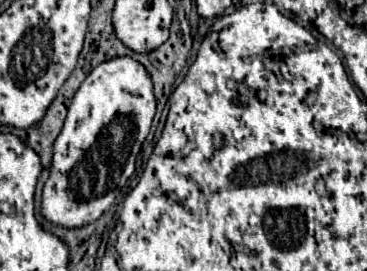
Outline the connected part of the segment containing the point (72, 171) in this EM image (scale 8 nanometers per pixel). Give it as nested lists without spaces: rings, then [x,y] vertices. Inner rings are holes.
[[[130,56],[112,58],[96,66],[78,88],[68,108],[64,128],[54,142],[50,176],[42,188],[42,216],[52,224],[58,224],[68,230],[96,222],[114,204],[118,192],[126,184],[128,176],[134,172],[134,162],[142,142],[150,132],[154,112],[156,112],[154,86],[144,66],[140,66]]]

